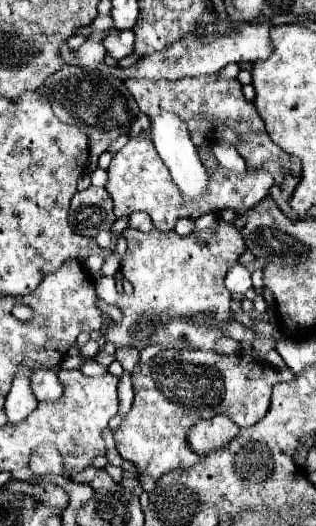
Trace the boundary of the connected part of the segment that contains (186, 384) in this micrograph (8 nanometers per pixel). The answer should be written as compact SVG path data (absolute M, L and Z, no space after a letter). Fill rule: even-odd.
M164 350L150 362L138 364L130 374L134 386L134 404L120 426L114 430L116 450L124 460L134 462L142 470L140 476L152 476L154 480L166 472L190 468L198 462L198 454L194 454L186 444L186 432L192 424L202 418L224 414L240 428L250 428L266 416L272 398L272 386L278 382L278 374L268 362L262 362L254 356L248 358L244 354L220 356L208 350Z

